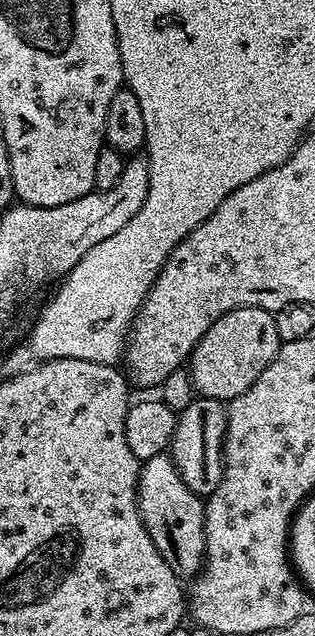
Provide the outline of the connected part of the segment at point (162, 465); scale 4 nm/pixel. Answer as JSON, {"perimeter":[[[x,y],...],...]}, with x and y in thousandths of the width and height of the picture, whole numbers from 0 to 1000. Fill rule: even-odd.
{"perimeter":[[[546,714],[495,715],[451,726],[435,758],[435,799],[448,818],[467,838],[479,838],[479,851],[492,851],[492,863],[505,863],[517,882],[543,888],[543,895],[578,914],[622,910],[651,888],[651,794],[641,780],[625,780],[613,769],[581,756],[575,739],[549,730]]]}

